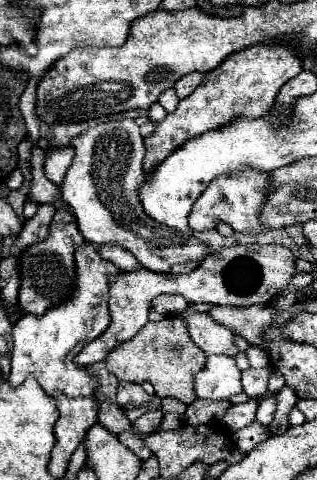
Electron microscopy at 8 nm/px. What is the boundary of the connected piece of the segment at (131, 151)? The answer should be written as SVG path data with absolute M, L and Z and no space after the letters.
M133 120L103 122L73 138L71 146L75 148L75 158L59 190L61 198L73 208L79 230L87 242L121 244L135 254L141 266L153 272L169 272L171 264L203 261L207 257L209 246L199 238L189 236L185 242L175 228L169 228L145 216L145 212L139 208L141 204L135 192L127 194L123 200L123 190L137 190L143 178L145 144L139 134L139 126Z

